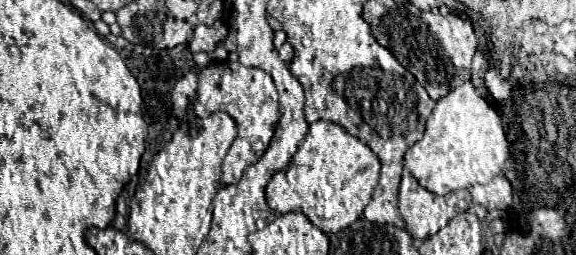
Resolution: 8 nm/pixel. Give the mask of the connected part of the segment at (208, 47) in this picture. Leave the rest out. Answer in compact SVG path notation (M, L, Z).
M215 21L213 25L197 25L193 31L193 39L189 43L193 53L207 53L211 55L217 45L229 34L228 25L221 21Z

